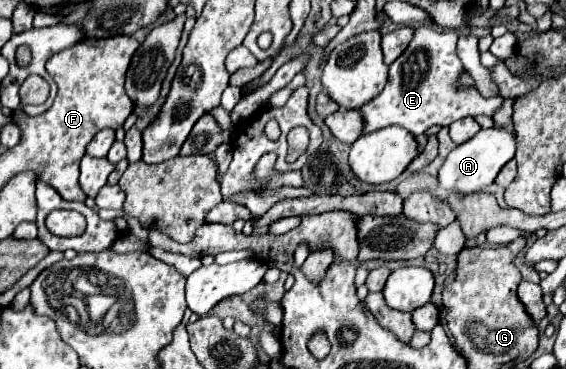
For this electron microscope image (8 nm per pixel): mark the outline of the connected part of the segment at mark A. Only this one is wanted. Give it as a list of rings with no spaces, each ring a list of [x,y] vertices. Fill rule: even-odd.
[[[503,127],[481,129],[471,141],[457,145],[445,159],[439,171],[439,185],[443,191],[459,191],[459,193],[475,193],[489,187],[497,173],[503,169],[507,161],[515,157],[515,135]]]

